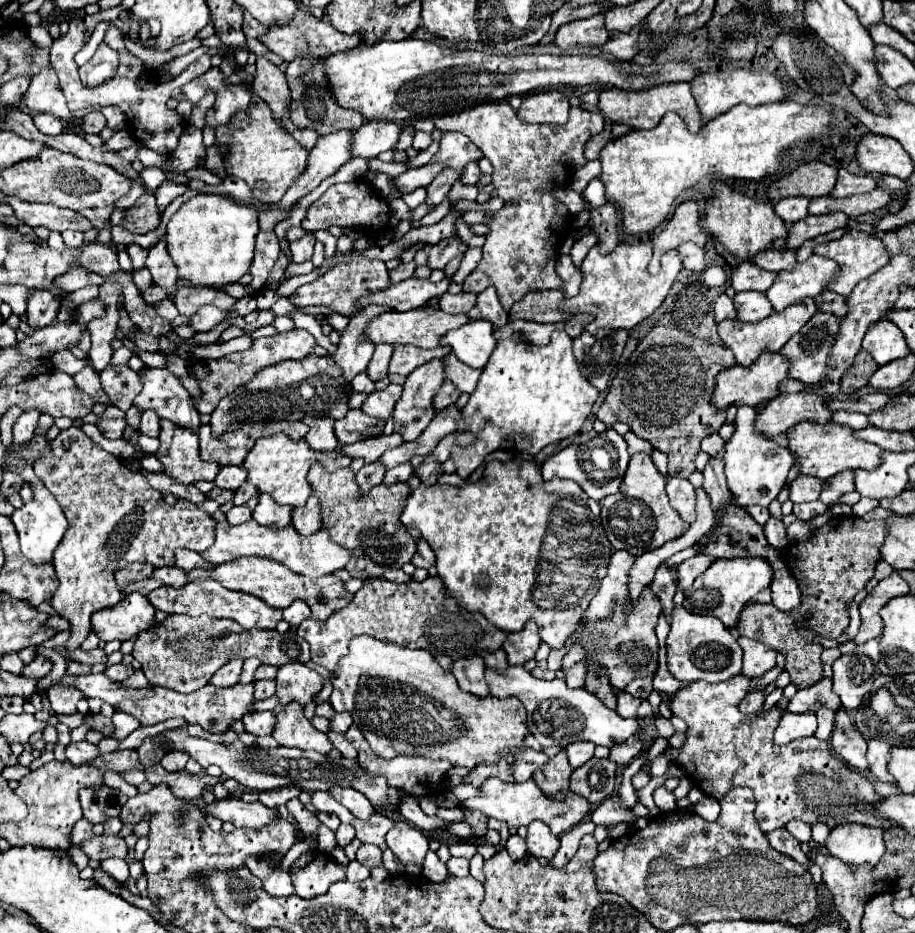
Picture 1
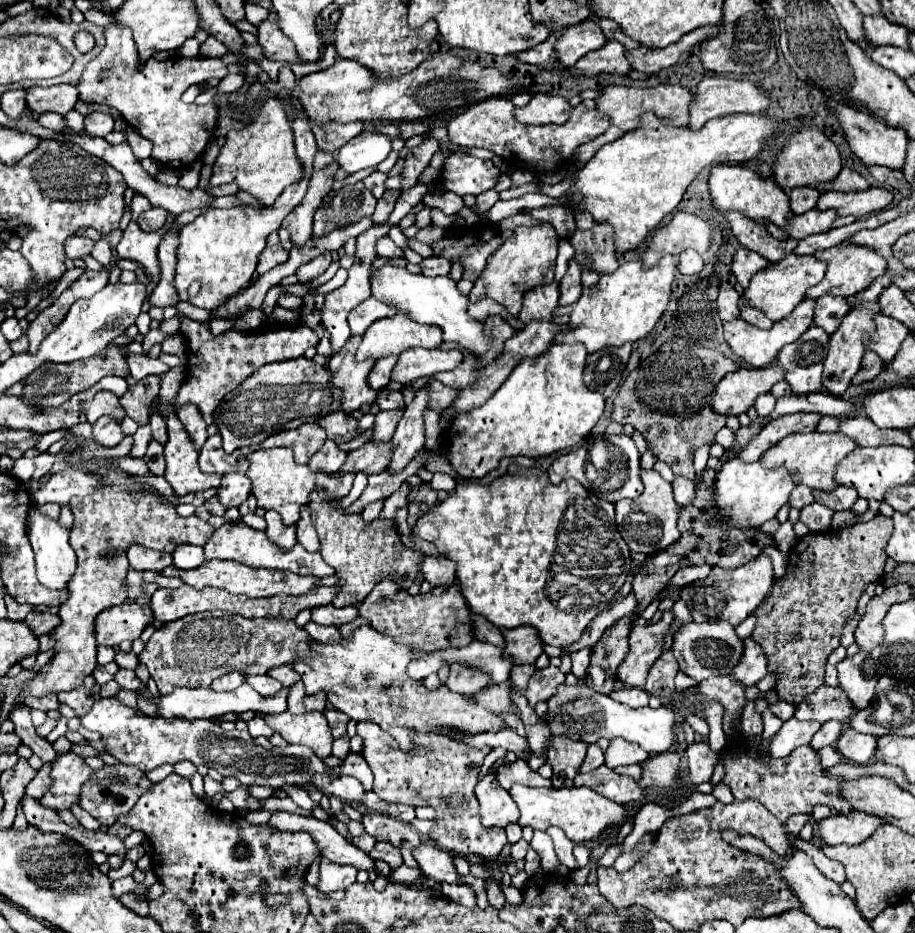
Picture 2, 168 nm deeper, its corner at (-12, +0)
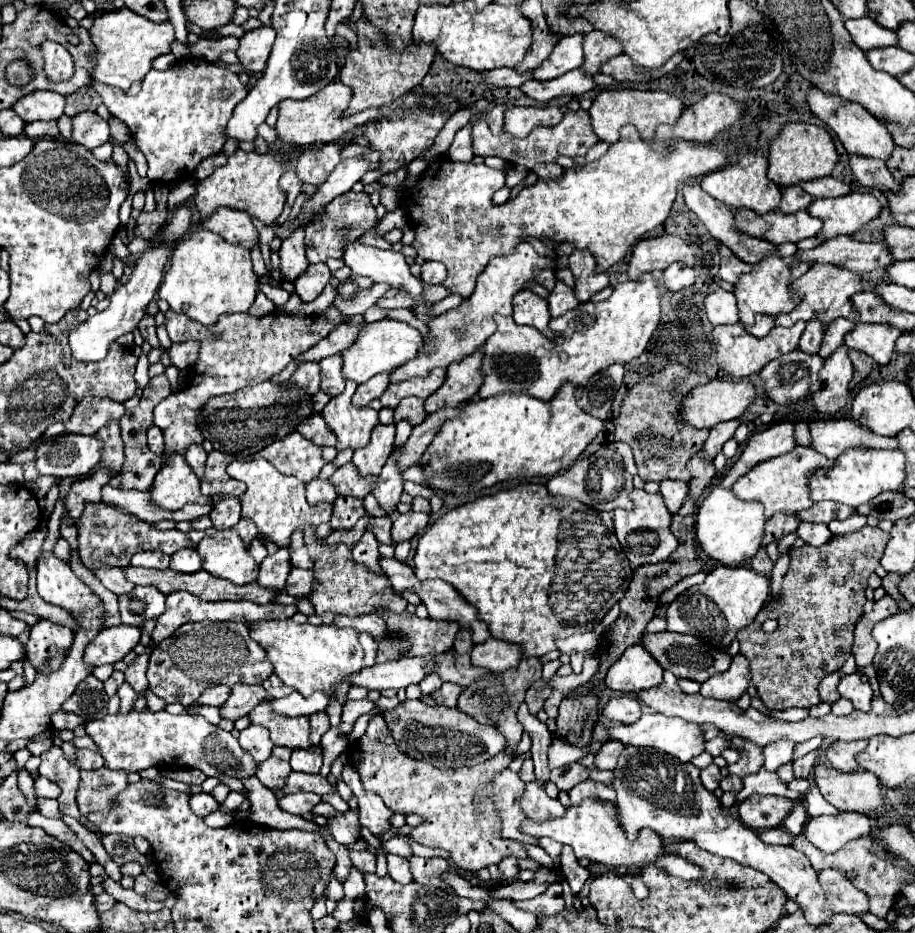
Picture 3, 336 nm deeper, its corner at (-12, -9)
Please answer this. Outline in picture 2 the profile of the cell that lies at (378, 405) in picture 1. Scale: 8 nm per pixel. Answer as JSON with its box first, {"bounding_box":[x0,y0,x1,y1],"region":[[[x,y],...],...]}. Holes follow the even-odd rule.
{"bounding_box":[374,409,404,441],"region":[[[392,409],[392,411],[380,411],[376,415],[374,423],[374,441],[388,441],[392,439],[398,421],[402,419],[404,411],[402,409]]]}

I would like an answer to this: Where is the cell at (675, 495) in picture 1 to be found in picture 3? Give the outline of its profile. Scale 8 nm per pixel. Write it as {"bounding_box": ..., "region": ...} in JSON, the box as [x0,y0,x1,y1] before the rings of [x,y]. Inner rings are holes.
{"bounding_box":[660,480,688,514],"region":[[[666,480],[660,482],[660,494],[666,502],[666,508],[670,514],[676,514],[684,502],[684,498],[688,496],[688,484],[680,482],[680,480]]]}

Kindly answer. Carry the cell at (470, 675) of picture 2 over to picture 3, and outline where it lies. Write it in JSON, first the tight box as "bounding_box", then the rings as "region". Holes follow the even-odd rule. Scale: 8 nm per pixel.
{"bounding_box":[430,682,462,708],"region":[[[444,682],[436,692],[430,694],[430,698],[432,698],[436,704],[444,704],[444,706],[448,706],[448,708],[454,708],[460,692],[462,692],[462,686],[452,684],[452,682]]]}

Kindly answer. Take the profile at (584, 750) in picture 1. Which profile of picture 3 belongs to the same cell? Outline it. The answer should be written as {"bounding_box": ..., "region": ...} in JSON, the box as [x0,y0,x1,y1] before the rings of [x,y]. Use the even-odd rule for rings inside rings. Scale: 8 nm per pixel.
{"bounding_box":[550,762,588,792],"region":[[[570,762],[562,768],[556,768],[550,772],[550,780],[558,786],[562,792],[570,792],[576,784],[588,780],[588,768],[580,766],[578,762]]]}

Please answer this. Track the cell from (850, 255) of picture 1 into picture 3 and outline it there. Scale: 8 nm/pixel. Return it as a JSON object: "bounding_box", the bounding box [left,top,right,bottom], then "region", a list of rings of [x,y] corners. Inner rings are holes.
{"bounding_box":[774,264,862,326],"region":[[[814,264],[802,278],[798,278],[794,282],[794,292],[802,292],[802,304],[798,304],[798,308],[794,308],[794,312],[788,312],[786,316],[778,316],[774,320],[776,320],[776,324],[796,324],[796,320],[810,322],[814,316],[818,316],[818,320],[822,320],[822,324],[826,324],[826,326],[830,322],[834,322],[836,318],[848,318],[848,320],[856,322],[858,314],[852,308],[850,296],[860,290],[862,290],[860,278],[854,272],[836,268],[832,264]]]}

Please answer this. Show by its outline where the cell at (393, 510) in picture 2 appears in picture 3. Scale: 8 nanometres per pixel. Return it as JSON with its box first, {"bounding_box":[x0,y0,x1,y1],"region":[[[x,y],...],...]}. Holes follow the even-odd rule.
{"bounding_box":[366,518,392,544],"region":[[[368,518],[366,530],[372,530],[376,534],[376,540],[382,544],[392,544],[392,536],[390,536],[390,526],[392,520],[390,518]]]}

